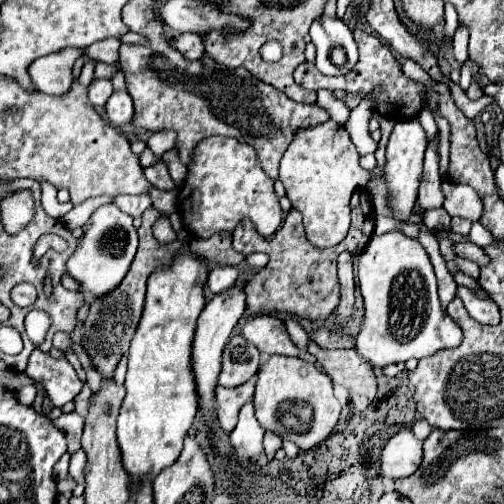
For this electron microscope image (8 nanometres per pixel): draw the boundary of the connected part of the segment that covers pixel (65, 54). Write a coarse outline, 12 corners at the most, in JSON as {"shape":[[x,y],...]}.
{"shape":[[83,49],[35,59],[29,75],[47,95],[67,93]]}

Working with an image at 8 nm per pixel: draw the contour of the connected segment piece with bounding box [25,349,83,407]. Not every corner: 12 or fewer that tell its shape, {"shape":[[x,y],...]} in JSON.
{"shape":[[31,353],[25,373],[63,407],[83,389],[65,357]]}

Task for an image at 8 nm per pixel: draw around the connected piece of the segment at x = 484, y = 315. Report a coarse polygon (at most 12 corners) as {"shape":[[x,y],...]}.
{"shape":[[467,287],[457,295],[475,321],[497,325],[501,311],[497,303],[477,299]]}

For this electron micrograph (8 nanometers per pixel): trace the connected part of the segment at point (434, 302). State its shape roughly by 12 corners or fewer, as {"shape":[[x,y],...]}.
{"shape":[[401,231],[357,257],[365,361],[461,345],[433,265]]}

